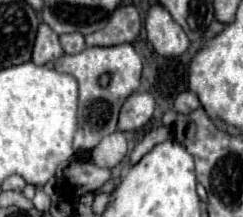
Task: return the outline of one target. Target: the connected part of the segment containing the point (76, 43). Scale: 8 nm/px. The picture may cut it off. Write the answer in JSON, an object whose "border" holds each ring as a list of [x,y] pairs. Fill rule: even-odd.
{"border":[[[74,32],[72,36],[60,36],[60,44],[64,48],[64,54],[78,54],[86,48],[84,36],[80,36],[78,32]]]}

